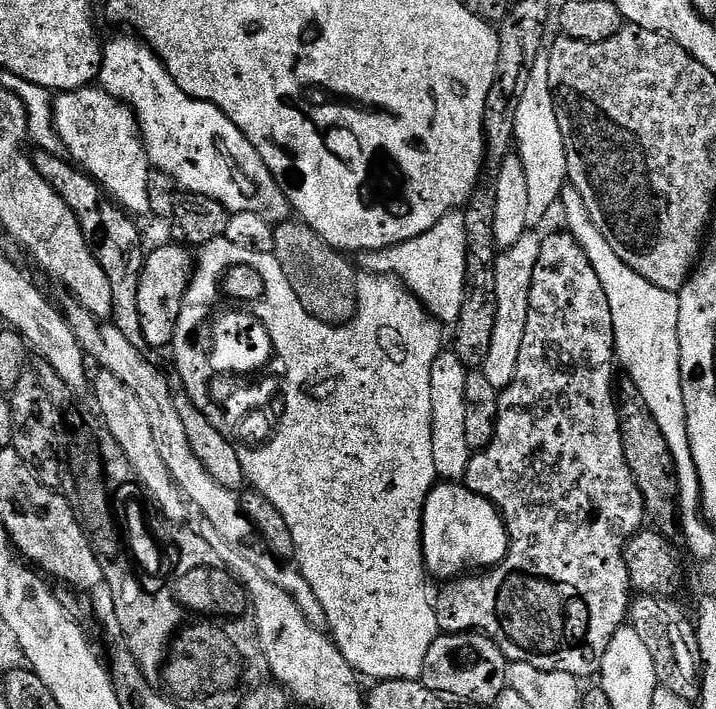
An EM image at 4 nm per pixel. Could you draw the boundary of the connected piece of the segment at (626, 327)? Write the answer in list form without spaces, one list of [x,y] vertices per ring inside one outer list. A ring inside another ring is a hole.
[[[588,244],[584,253],[588,256],[592,269],[597,274],[599,287],[604,287],[604,300],[608,303],[606,312],[612,317],[612,336],[617,344],[620,344],[620,352],[627,364],[631,383],[636,392],[640,391],[641,398],[639,399],[643,407],[647,408],[653,416],[662,417],[662,420],[662,414],[665,412],[663,423],[666,425],[669,445],[677,453],[687,453],[688,430],[684,426],[684,399],[680,385],[680,346],[677,342],[678,310],[680,309],[677,293],[662,290],[649,280],[642,278],[642,274],[626,266],[626,262],[622,262],[622,258],[618,258],[618,254],[614,254],[612,248],[600,248],[600,244]]]

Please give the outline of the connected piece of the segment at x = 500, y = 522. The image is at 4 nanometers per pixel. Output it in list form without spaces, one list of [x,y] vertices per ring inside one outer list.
[[[440,482],[422,501],[420,546],[424,566],[429,573],[456,578],[500,564],[508,552],[508,531],[503,517],[489,500],[474,494],[463,483]]]

